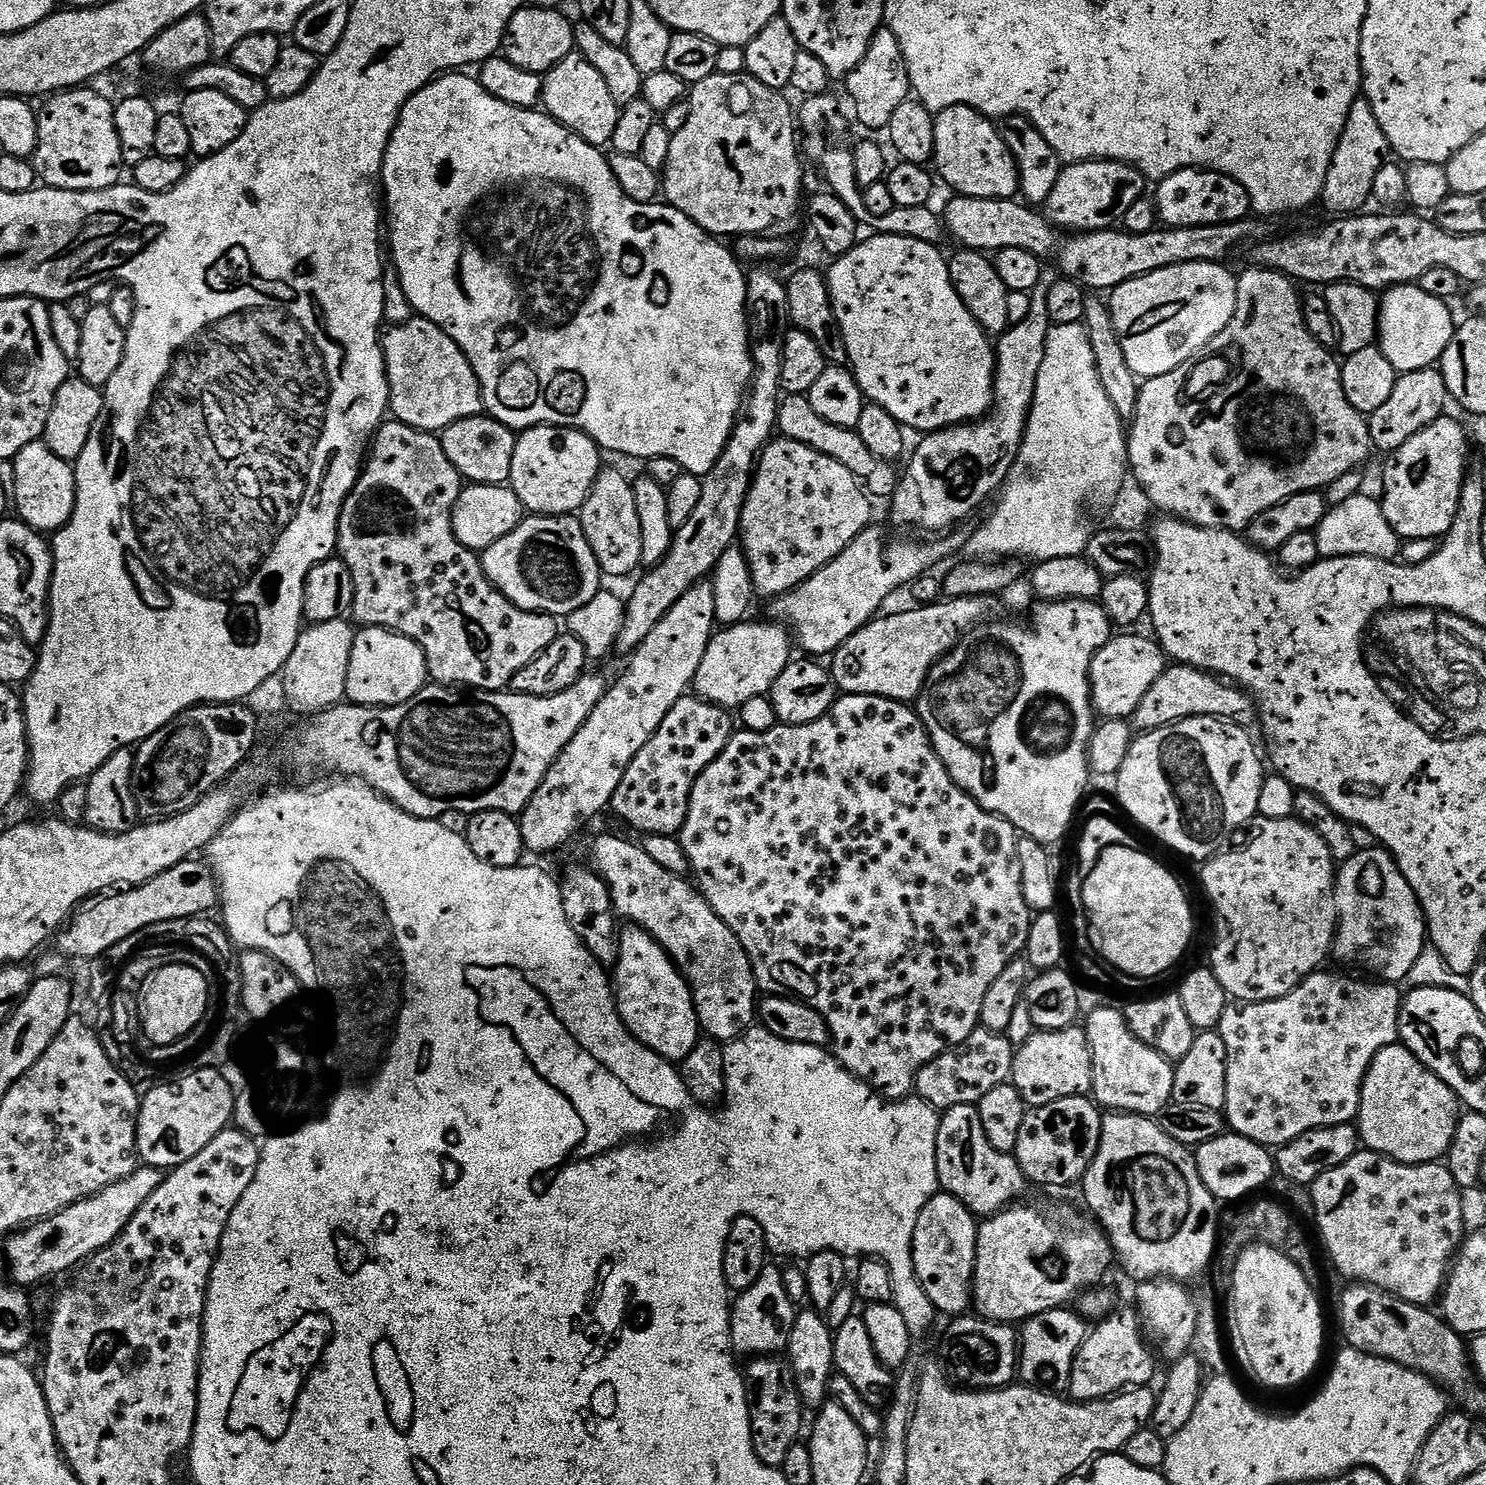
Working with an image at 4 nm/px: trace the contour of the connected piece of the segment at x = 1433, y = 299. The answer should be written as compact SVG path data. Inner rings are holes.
M1415 283L1397 284L1383 293L1380 300L1380 327L1378 347L1397 370L1397 373L1417 372L1433 367L1444 357L1458 324L1452 321L1452 312L1445 301L1434 294L1426 294Z

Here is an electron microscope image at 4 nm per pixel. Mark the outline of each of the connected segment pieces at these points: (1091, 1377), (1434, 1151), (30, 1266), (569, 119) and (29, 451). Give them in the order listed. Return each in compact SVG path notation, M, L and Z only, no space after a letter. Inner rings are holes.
M1135 1307L1123 1308L1099 1321L1091 1329L1082 1350L1076 1355L1070 1385L1071 1399L1101 1400L1123 1392L1129 1386L1148 1386L1153 1383L1151 1380L1156 1376L1156 1360L1144 1341L1146 1328L1142 1323L1141 1313Z
M1397 1042L1386 1046L1374 1058L1374 1062L1368 1067L1368 1076L1364 1079L1364 1092L1360 1095L1360 1115L1358 1117L1358 1131L1365 1149L1373 1152L1381 1152L1383 1156L1391 1156L1393 1160L1399 1160L1402 1164L1430 1164L1447 1157L1452 1140L1456 1136L1456 1127L1460 1124L1462 1115L1462 1104L1452 1087L1447 1082L1440 1079L1435 1072L1431 1071L1423 1059L1419 1060L1408 1048L1403 1048L1403 1043Z
M137 1166L130 1178L122 1178L122 1182L106 1186L106 1190L96 1196L71 1204L56 1216L49 1216L47 1220L40 1220L7 1237L8 1264L12 1267L13 1278L17 1280L15 1283L28 1286L24 1284L36 1284L47 1276L60 1276L63 1272L71 1273L89 1256L95 1256L110 1246L120 1237L122 1230L126 1230L130 1218L138 1214L142 1202L146 1202L146 1198L162 1186L164 1177L165 1173L159 1168Z
M573 50L569 56L562 58L562 62L558 62L558 66L543 73L542 79L543 111L553 116L562 127L570 129L575 136L580 136L587 144L593 144L599 149L611 145L622 106L614 102L602 74L598 74L598 70L594 70L594 66L590 66L584 56Z
M39 439L17 454L10 468L10 492L19 519L41 534L55 534L72 521L76 505L76 470L69 461L58 458L58 454Z

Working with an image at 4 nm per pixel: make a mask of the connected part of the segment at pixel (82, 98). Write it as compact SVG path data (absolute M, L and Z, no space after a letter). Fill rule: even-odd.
M77 86L49 95L38 112L38 146L30 157L41 185L58 190L97 192L121 183L120 168L125 167L118 130L114 126L114 104L92 86Z

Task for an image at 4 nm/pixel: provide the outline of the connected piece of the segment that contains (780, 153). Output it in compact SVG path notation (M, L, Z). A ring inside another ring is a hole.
M715 72L710 78L702 78L702 82L691 85L690 99L690 119L682 130L672 134L670 144L670 154L662 169L662 196L667 203L678 209L686 218L690 218L703 231L709 232L717 238L739 238L742 236L758 236L771 233L771 228L776 228L779 224L788 224L796 215L802 212L802 200L800 195L804 192L804 168L800 165L800 148L796 145L796 132L798 136L798 120L794 115L794 108L788 105L788 100L784 97L783 91L766 86L758 82L758 78L749 76L744 72L738 74L722 74Z

